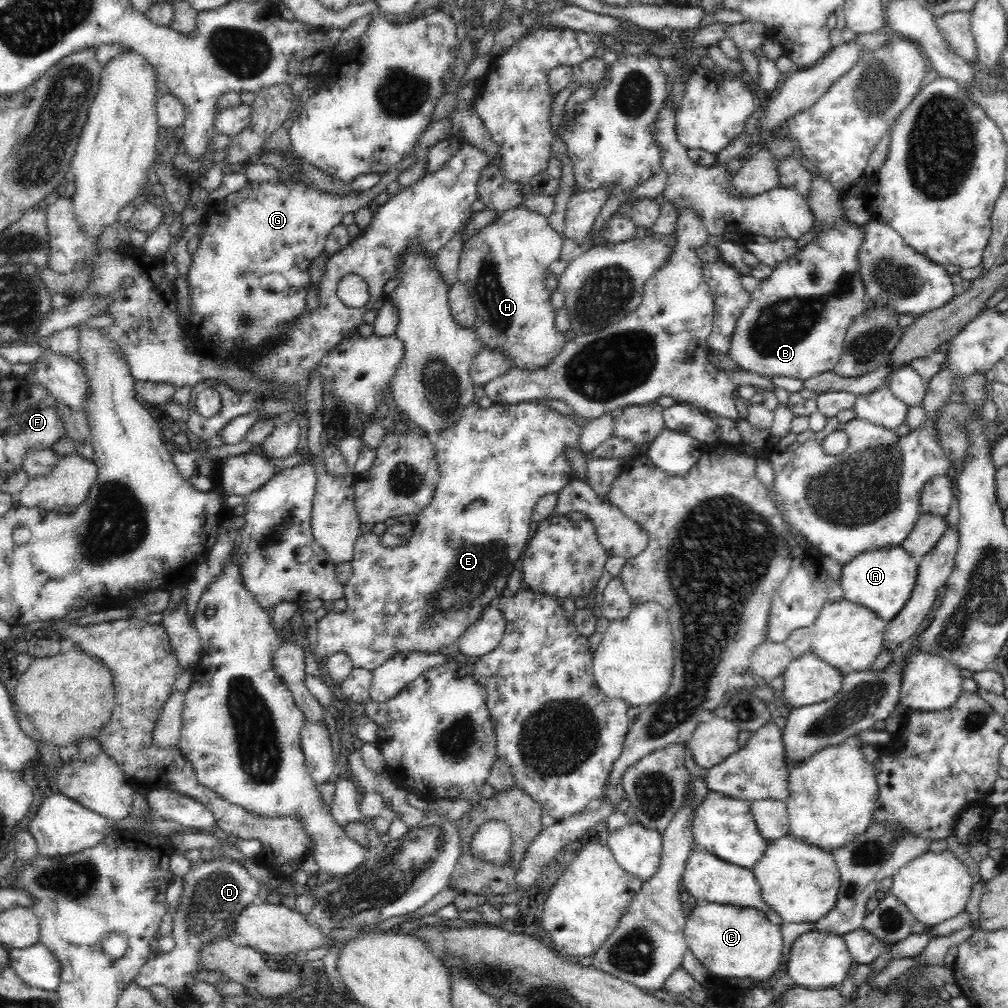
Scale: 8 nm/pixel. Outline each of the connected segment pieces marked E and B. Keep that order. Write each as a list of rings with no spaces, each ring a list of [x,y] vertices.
[[[542,400],[513,403],[499,406],[493,404],[488,409],[482,409],[478,402],[466,407],[460,420],[453,427],[443,430],[434,439],[437,461],[439,464],[439,481],[432,502],[420,511],[417,521],[414,523],[414,535],[399,547],[390,548],[381,543],[381,538],[374,533],[361,535],[353,550],[352,567],[354,571],[343,585],[343,598],[346,601],[346,609],[340,613],[328,612],[317,622],[318,639],[316,660],[323,661],[332,654],[345,653],[353,663],[354,668],[360,668],[367,672],[374,672],[384,662],[396,658],[396,656],[408,656],[412,652],[418,654],[441,654],[445,648],[457,648],[460,637],[482,616],[488,606],[493,606],[502,597],[507,588],[507,582],[515,570],[522,552],[527,547],[526,541],[530,538],[531,522],[536,518],[534,510],[536,503],[548,494],[559,493],[564,486],[574,480],[574,474],[569,458],[571,451],[581,450],[581,427],[576,424],[570,415],[563,415],[552,407],[545,405]]]
[[[814,176],[809,207],[814,215],[812,240],[797,253],[788,256],[787,260],[780,262],[770,276],[760,280],[757,290],[751,292],[751,299],[740,315],[731,340],[730,358],[742,370],[769,379],[782,376],[804,381],[814,375],[833,372],[841,358],[847,329],[870,304],[859,267],[859,252],[864,242],[863,226],[846,219],[840,190],[818,176]]]

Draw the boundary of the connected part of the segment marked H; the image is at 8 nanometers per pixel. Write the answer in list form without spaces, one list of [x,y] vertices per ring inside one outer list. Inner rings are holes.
[[[520,204],[514,210],[508,209],[497,221],[489,224],[482,232],[473,236],[471,239],[463,244],[461,255],[459,258],[459,267],[457,272],[457,280],[463,282],[468,289],[469,295],[474,301],[477,318],[474,329],[479,336],[479,340],[484,345],[484,348],[499,350],[505,352],[510,358],[513,358],[513,366],[518,368],[527,368],[529,371],[536,370],[540,366],[546,366],[548,362],[552,362],[552,358],[556,354],[560,354],[562,346],[564,346],[565,339],[563,333],[558,333],[555,326],[555,314],[552,307],[551,294],[544,289],[544,274],[548,270],[548,266],[560,259],[560,251],[562,250],[562,238],[556,230],[550,227],[546,217],[544,215],[532,212],[529,208],[526,208],[523,204]]]

